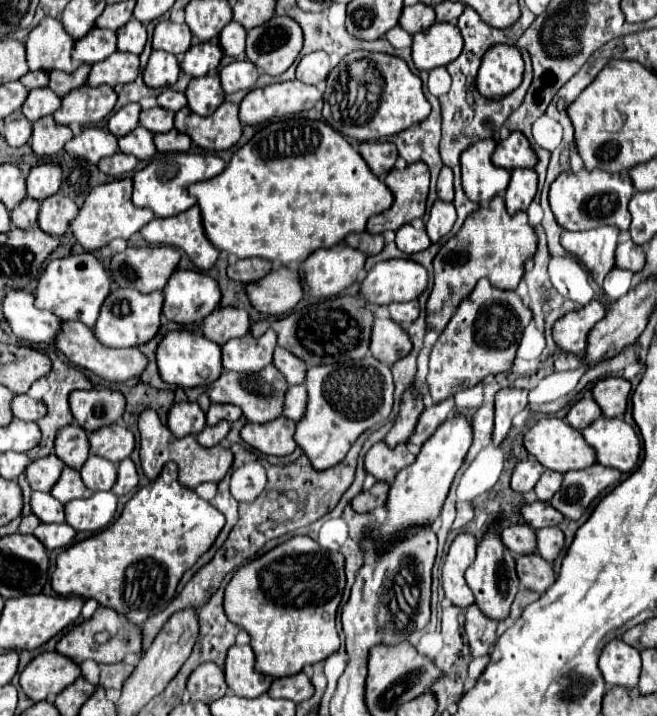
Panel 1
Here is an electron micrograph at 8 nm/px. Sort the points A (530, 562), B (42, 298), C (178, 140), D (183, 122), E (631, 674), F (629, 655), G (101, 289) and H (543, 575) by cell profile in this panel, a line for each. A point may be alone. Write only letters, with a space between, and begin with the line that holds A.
A H
B G
C
D
E F

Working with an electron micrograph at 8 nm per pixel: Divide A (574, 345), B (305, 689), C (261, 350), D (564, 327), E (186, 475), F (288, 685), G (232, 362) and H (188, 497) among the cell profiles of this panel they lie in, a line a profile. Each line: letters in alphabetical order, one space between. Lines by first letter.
A D
B F
C G
E
H

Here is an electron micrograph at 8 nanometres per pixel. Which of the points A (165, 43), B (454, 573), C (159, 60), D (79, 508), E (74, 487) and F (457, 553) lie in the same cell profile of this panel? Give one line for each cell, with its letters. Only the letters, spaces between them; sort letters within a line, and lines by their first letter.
A
B F
C
D
E

